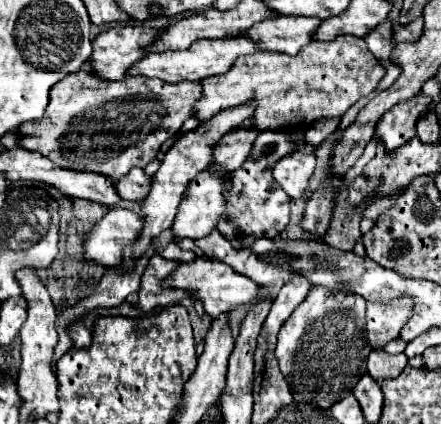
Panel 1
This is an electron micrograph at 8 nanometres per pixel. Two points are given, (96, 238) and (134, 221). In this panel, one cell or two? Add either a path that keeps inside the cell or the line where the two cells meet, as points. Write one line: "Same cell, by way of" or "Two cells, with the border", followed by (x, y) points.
Same cell, by way of (117, 233)

